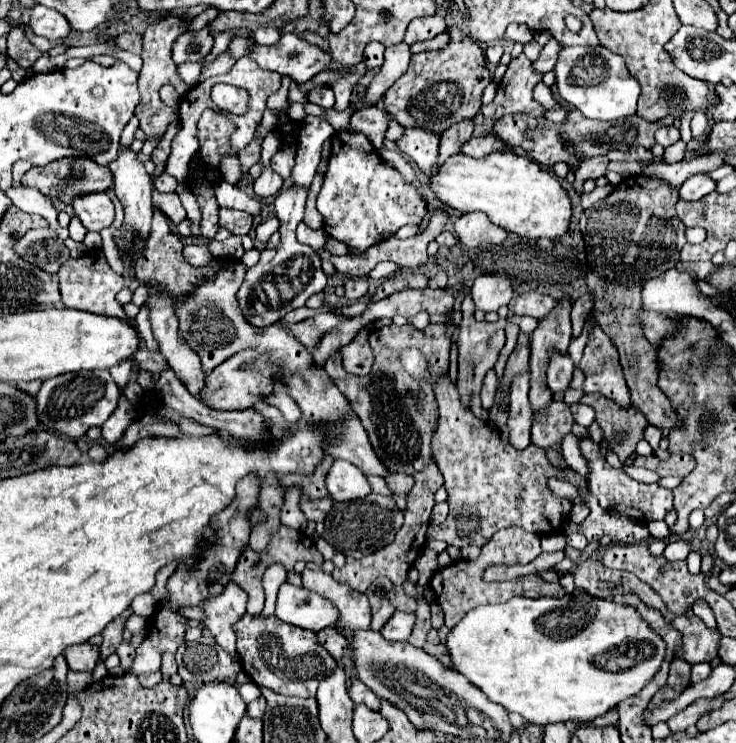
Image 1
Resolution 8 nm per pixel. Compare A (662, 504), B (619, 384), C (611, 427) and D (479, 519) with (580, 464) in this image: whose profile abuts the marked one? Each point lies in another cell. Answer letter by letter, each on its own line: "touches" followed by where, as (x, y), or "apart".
A: touches (584, 457)
B: apart
C: apart
D: touches (578, 472)

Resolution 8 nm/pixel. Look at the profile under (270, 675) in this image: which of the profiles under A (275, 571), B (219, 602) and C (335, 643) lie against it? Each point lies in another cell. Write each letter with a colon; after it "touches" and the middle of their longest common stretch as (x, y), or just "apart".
A: touches (266, 616)
B: touches (235, 634)
C: touches (326, 650)

